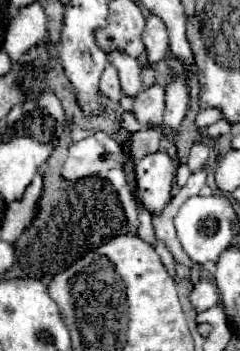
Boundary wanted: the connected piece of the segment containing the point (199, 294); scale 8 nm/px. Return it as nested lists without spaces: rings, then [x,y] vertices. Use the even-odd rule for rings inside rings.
[[[201,279],[193,293],[191,293],[191,301],[195,305],[197,311],[205,311],[205,309],[211,309],[215,305],[221,305],[221,299],[219,299],[219,291],[215,289],[215,285],[207,279]]]

